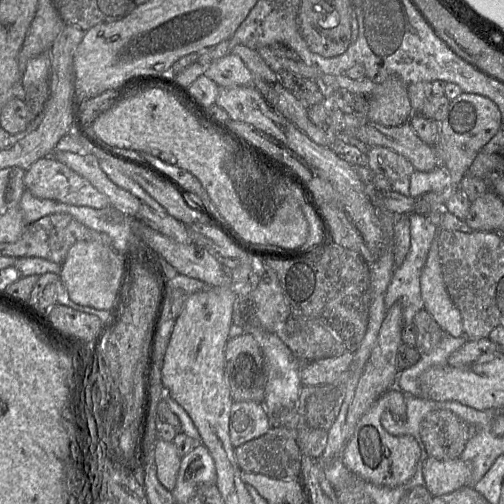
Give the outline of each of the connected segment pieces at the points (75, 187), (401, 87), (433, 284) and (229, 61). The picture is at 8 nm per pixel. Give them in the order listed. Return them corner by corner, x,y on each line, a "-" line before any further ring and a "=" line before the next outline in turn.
46,156
34,162
24,175
25,189
34,197
54,200
75,206
87,206
96,209
106,208
110,202
106,195
96,189
82,177
53,156
=
390,77
376,86
366,114
369,121
387,127
399,126
412,115
407,85
401,79
=
436,238
430,246
420,284
424,308
446,333
463,337
462,316
446,289
=
232,53
218,60
213,60
205,75
219,87
253,85
250,70
238,55

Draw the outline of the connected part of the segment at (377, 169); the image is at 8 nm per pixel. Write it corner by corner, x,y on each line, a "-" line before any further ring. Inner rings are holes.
371,146
366,152
368,168
375,174
383,174
394,182
409,178
415,171
414,166
404,156
382,146

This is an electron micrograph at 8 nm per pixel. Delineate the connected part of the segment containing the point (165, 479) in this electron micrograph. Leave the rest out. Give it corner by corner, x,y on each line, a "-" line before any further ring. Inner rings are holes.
162,439
156,440
155,464
157,478
170,492
175,488
181,459
173,442
166,442

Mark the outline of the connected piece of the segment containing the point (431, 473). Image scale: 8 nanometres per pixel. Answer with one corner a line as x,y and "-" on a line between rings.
429,456
423,466
424,486
433,497
470,486
472,466
460,458
442,461

